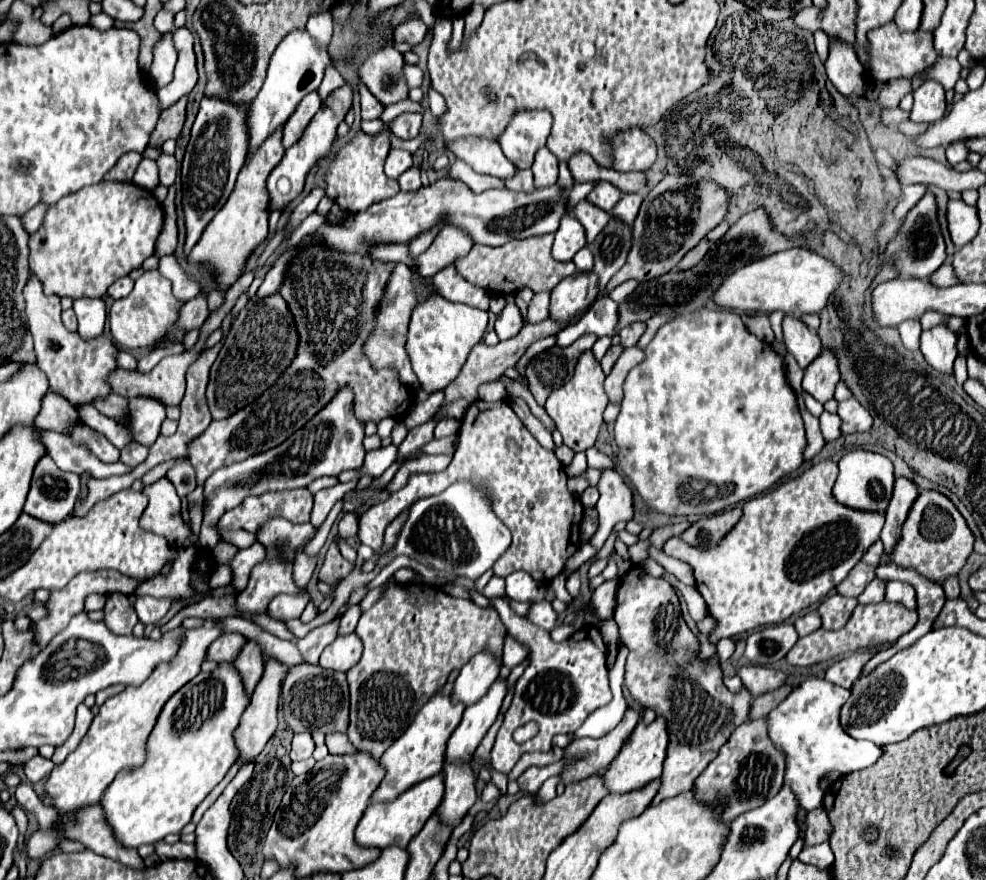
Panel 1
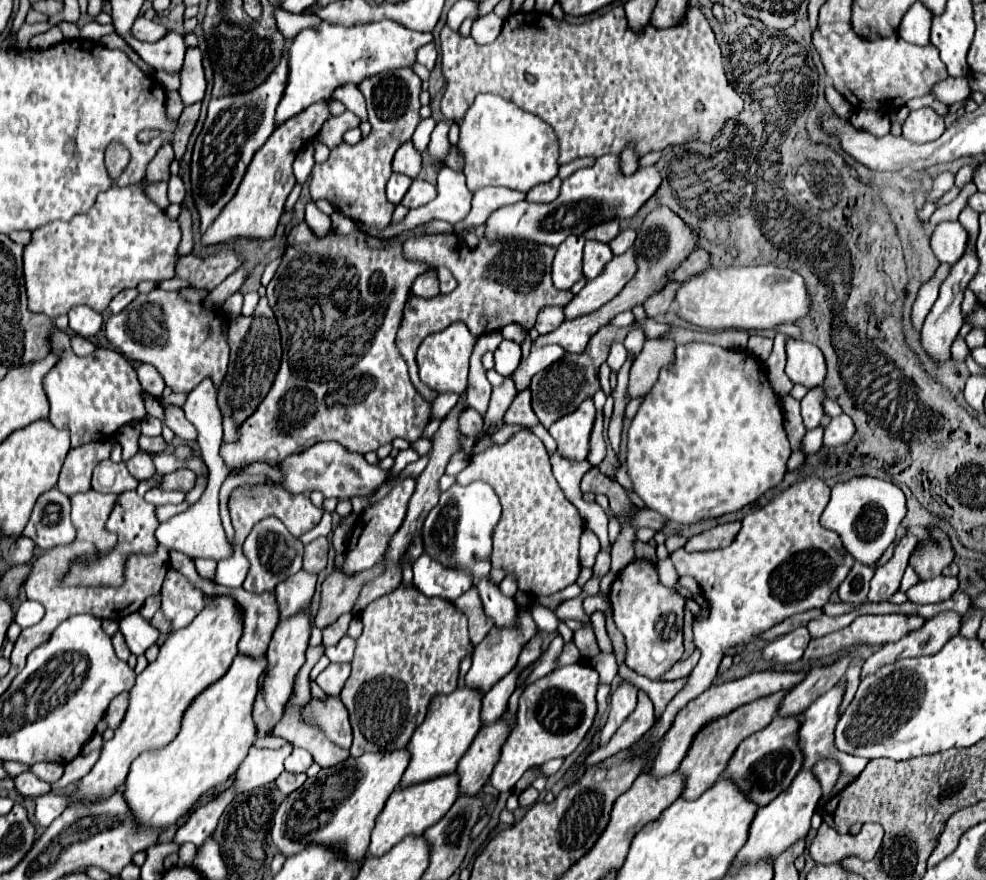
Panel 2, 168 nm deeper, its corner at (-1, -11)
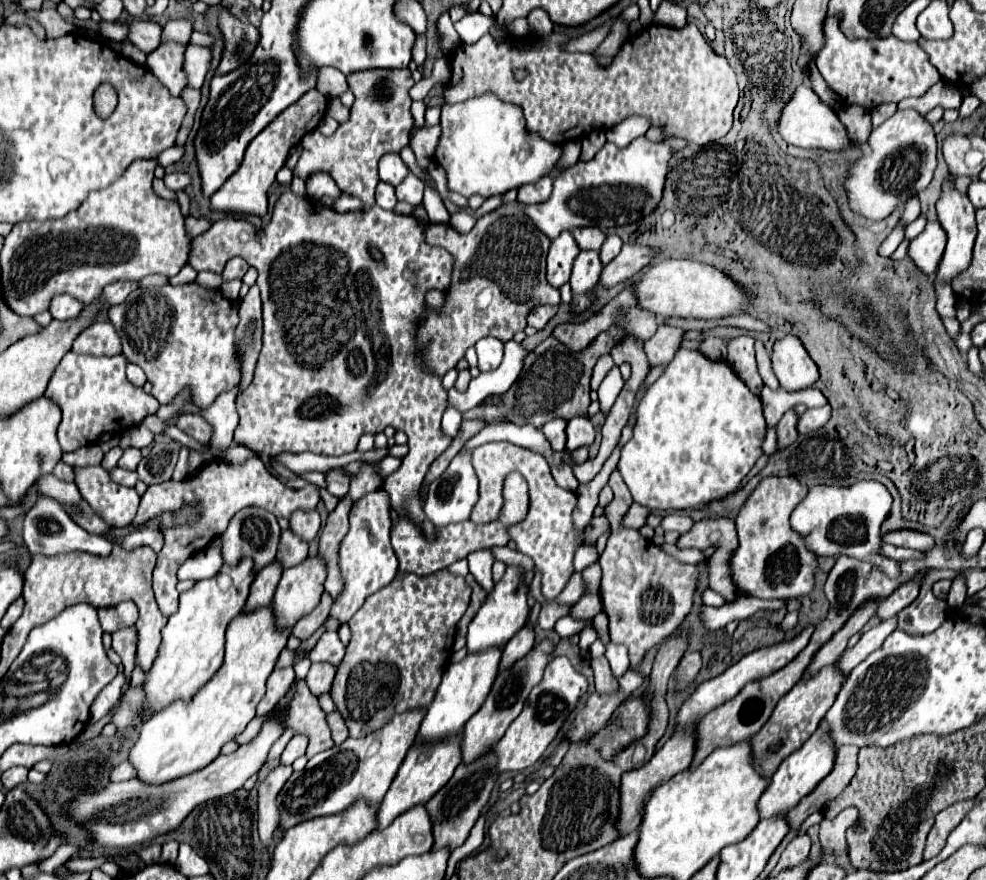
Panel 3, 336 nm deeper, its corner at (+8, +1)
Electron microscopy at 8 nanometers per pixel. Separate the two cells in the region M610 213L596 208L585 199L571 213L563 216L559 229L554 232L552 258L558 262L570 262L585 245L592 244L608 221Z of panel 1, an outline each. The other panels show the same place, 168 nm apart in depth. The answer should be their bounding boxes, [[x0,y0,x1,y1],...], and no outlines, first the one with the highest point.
[[571,199,612,245],[552,213,587,262]]

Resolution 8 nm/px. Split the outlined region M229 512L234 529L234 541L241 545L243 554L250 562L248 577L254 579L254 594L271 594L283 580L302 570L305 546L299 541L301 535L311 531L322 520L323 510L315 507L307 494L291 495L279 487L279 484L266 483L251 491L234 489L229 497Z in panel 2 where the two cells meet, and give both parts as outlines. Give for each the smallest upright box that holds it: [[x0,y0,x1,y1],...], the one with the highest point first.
[[229,483,323,545],[241,516,305,594]]

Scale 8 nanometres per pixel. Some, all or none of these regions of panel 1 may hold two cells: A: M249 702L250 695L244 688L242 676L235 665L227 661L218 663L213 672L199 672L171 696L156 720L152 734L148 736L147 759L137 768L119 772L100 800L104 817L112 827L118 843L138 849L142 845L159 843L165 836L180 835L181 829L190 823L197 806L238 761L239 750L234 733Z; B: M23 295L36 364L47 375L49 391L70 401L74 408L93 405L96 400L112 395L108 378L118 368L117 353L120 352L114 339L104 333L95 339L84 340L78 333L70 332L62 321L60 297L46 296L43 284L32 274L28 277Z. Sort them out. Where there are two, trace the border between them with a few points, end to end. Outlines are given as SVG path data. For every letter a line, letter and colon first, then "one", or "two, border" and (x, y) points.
A: one
B: one

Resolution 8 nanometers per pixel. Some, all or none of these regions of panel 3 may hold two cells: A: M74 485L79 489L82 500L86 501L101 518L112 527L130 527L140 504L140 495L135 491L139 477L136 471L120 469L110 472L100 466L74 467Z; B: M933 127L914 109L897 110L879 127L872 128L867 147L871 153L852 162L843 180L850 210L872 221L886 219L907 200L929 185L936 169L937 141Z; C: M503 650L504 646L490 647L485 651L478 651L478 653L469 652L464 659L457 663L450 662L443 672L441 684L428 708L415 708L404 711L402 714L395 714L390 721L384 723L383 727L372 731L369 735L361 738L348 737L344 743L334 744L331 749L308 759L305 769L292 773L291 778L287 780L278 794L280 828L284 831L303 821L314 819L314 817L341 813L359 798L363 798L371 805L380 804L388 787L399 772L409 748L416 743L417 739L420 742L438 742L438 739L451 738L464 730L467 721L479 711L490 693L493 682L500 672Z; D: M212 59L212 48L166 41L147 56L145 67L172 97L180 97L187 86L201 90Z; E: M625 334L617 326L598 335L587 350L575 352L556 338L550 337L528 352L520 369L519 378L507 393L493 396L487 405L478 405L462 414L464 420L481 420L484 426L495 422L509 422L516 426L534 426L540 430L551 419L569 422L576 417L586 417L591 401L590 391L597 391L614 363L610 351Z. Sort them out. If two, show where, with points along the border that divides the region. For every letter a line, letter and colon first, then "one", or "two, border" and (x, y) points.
A: two, border (109, 472), (108, 474), (112, 480), (133, 488)
B: one
C: two, border (426, 708), (425, 714), (419, 723), (417, 738)
D: two, border (186, 46), (183, 54), (183, 67), (188, 85)
E: two, border (609, 354), (604, 352), (595, 362), (589, 382), (590, 390)

